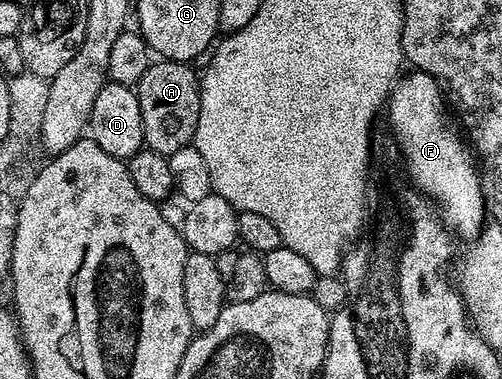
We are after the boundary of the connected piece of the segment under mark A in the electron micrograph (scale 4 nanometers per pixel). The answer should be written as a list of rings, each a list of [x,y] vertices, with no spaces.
[[[153,61],[136,83],[139,113],[143,113],[145,147],[166,157],[193,143],[199,125],[201,80],[188,63]]]

